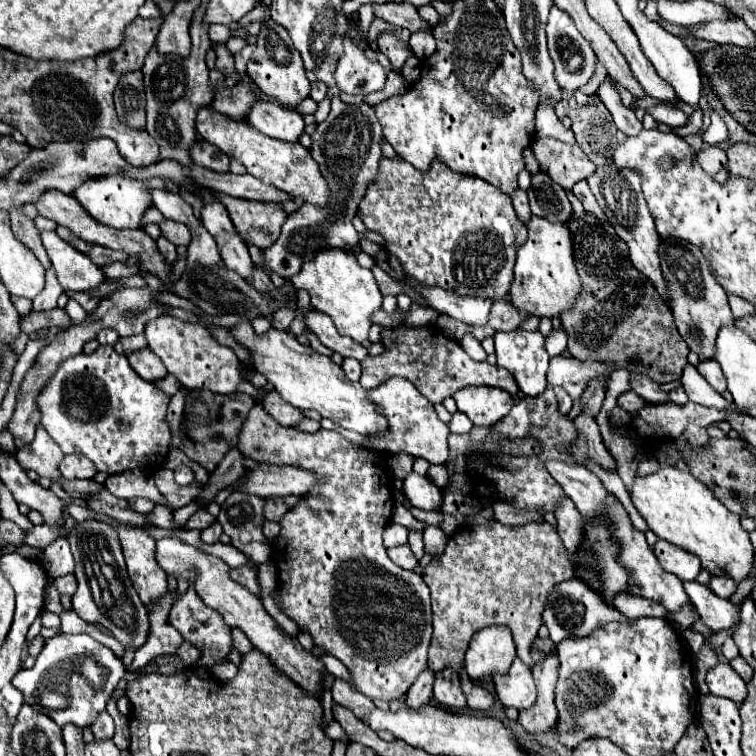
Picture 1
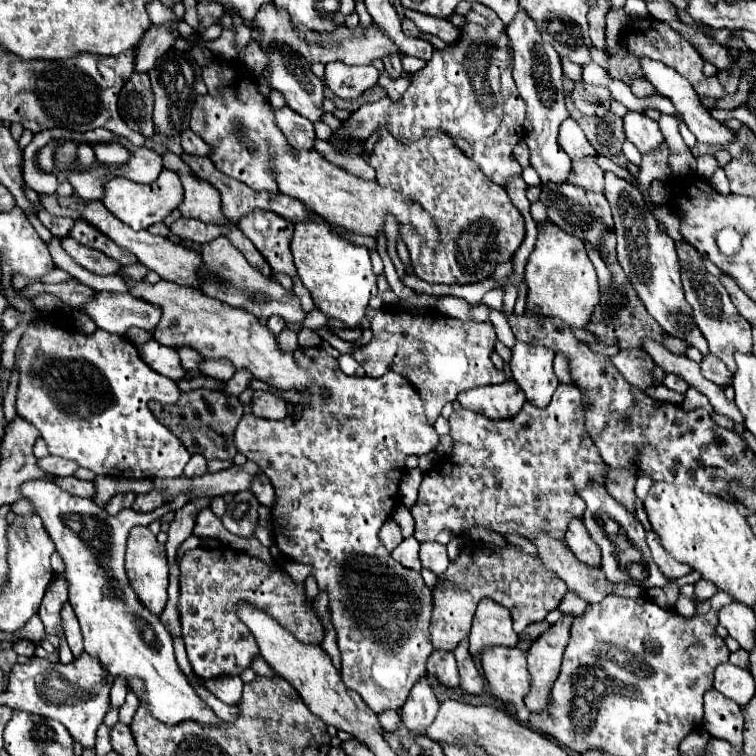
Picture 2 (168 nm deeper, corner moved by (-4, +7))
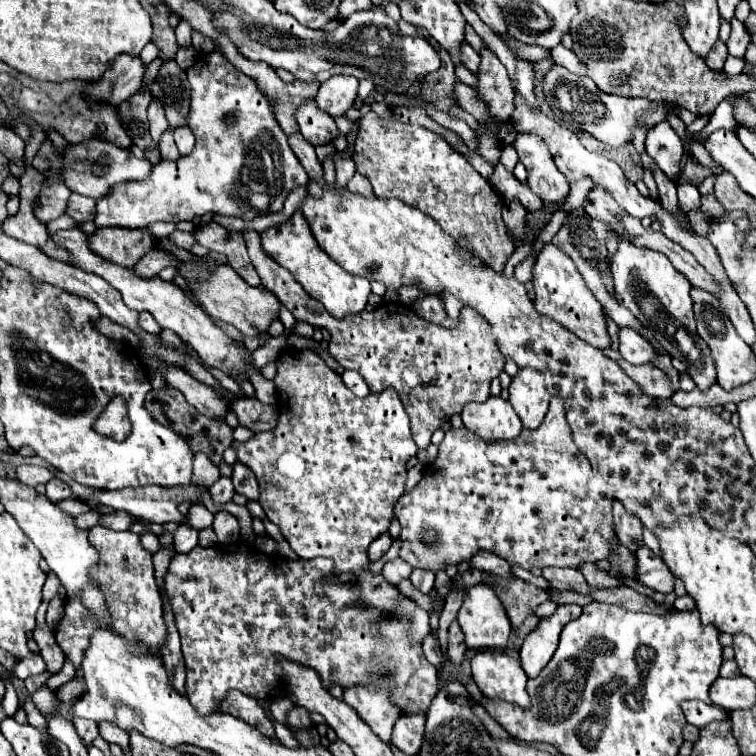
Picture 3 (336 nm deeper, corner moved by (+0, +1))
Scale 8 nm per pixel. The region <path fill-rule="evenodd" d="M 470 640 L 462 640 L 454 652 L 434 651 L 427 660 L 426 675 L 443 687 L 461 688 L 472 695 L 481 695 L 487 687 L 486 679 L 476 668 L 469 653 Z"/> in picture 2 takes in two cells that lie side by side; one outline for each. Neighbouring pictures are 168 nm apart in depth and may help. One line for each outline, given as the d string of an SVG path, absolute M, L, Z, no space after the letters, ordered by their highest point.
M462 640L453 654L457 660L460 676L460 688L472 695L481 695L487 687L486 679L476 668L473 657L469 653L470 640Z
M434 651L427 660L426 675L435 679L443 687L457 689L460 687L460 676L457 660L452 652Z

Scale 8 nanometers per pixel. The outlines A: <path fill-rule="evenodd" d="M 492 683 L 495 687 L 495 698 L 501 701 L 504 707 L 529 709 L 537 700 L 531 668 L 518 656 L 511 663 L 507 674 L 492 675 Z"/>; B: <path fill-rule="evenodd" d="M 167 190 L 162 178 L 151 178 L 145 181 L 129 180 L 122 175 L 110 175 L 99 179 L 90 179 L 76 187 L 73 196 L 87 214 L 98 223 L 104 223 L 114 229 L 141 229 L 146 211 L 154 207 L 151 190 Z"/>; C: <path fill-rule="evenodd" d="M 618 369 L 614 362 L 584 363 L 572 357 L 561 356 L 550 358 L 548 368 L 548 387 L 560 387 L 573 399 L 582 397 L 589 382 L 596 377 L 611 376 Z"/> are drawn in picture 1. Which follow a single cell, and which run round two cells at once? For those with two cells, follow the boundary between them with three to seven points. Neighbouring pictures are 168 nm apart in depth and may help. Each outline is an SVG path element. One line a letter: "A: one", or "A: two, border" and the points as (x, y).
A: one
B: one
C: one

